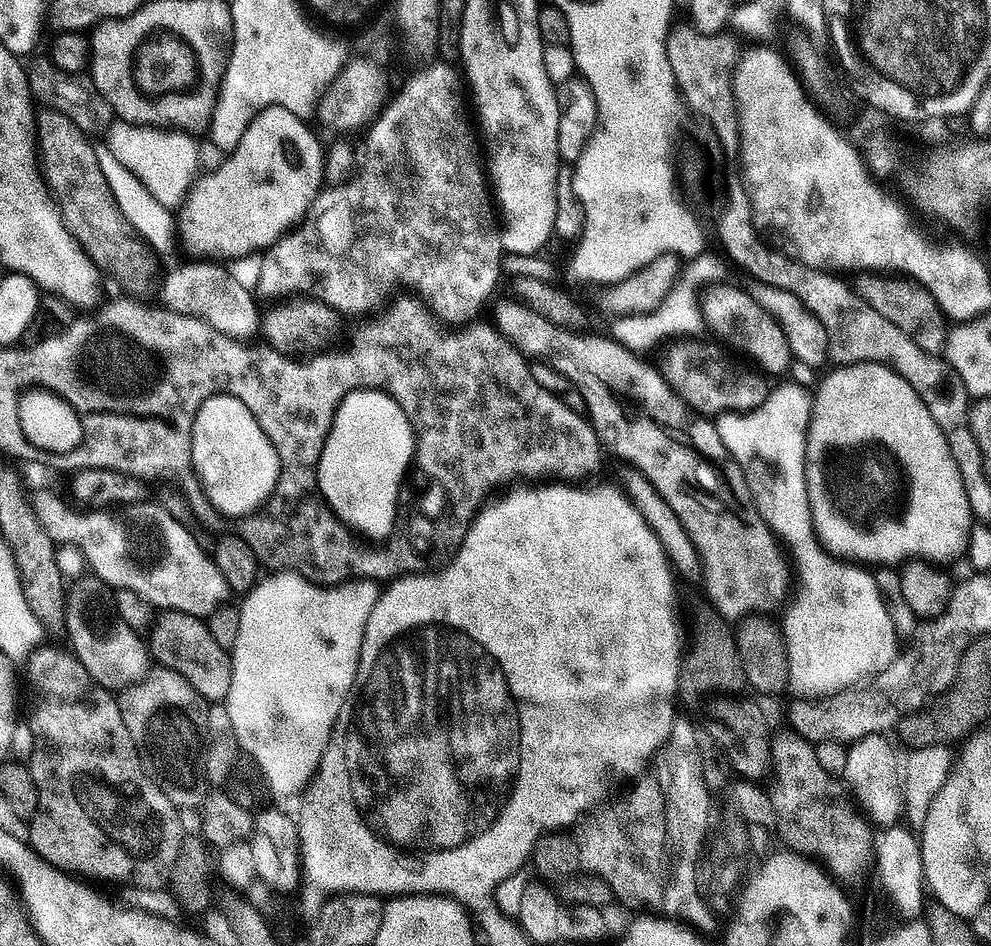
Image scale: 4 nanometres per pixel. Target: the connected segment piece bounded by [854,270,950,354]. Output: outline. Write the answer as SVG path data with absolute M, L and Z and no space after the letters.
M883 270L862 272L855 279L854 287L862 302L874 306L874 310L878 310L878 314L882 314L886 322L894 322L894 326L898 326L902 334L910 334L910 338L914 338L914 342L918 342L922 350L943 353L944 342L948 339L950 328L949 325L944 325L946 323L944 311L921 284L903 275L889 274Z

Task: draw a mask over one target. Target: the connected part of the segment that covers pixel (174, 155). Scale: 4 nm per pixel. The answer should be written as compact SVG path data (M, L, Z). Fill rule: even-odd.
M116 118L106 129L106 143L114 156L142 184L159 204L172 210L184 199L189 185L197 175L196 144L187 132L166 128L148 128Z

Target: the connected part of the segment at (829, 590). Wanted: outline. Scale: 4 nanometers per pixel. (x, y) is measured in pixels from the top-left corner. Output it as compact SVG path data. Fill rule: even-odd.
M792 384L788 388L788 404L769 402L758 406L753 412L726 412L719 417L718 427L726 450L744 471L748 488L752 492L752 501L760 511L760 517L766 521L769 530L775 534L790 557L794 569L794 591L783 609L785 612L784 620L782 619L784 645L788 655L788 688L796 691L797 697L815 702L863 685L886 670L898 658L898 637L876 585L875 575L867 567L845 562L831 552L825 552L816 537L804 473L806 434L811 417L812 396L809 389L807 392Z

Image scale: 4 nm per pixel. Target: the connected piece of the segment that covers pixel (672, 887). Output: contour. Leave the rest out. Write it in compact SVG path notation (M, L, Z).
M677 720L672 723L668 741L660 748L655 764L660 789L664 792L666 830L670 849L670 871L667 873L664 885L662 912L669 918L677 918L698 930L705 930L704 928L711 926L714 912L698 890L696 865L710 832L710 812L708 816L710 789L700 775L692 730L688 724L679 724Z

